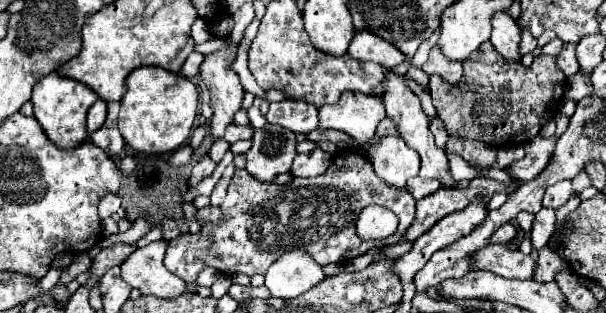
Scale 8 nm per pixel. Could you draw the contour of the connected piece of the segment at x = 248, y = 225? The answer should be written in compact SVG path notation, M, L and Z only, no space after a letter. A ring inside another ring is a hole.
M345 151L333 157L333 165L321 177L295 177L283 187L277 183L253 181L245 169L237 169L219 209L223 213L223 223L203 223L197 235L179 235L167 247L165 267L187 283L195 283L203 267L213 267L227 277L237 273L253 277L257 273L265 273L269 265L289 249L309 249L319 265L343 265L369 249L399 243L415 219L415 201L409 197L409 193L405 193L405 189L393 189L375 177L369 161L353 163L353 153ZM367 205L383 205L397 213L401 221L397 233L385 239L381 245L361 241L355 235L353 225L357 221L357 213L361 213L361 209Z

